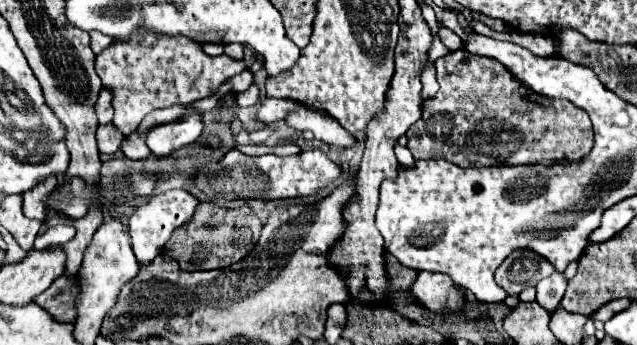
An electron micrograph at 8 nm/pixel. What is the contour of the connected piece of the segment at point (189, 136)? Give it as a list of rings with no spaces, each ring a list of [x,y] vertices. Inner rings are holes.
[[[188,114],[182,120],[176,120],[172,124],[162,124],[154,126],[148,130],[146,136],[146,146],[150,152],[156,154],[170,154],[184,144],[192,144],[194,140],[200,138],[204,128],[204,120],[200,114]]]

